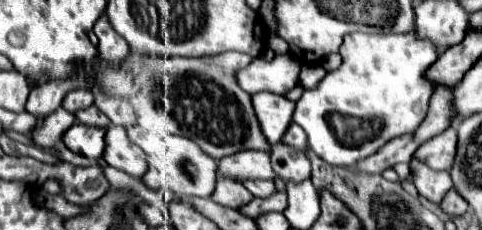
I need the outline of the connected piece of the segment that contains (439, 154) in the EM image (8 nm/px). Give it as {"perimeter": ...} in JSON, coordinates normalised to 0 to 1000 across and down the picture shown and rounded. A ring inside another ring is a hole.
{"perimeter":[[[934,548],[905,600],[892,600],[888,617],[880,617],[863,652],[859,678],[863,678],[863,696],[884,704],[900,739],[934,739],[942,678],[946,678],[946,617],[950,617],[946,557]]]}

